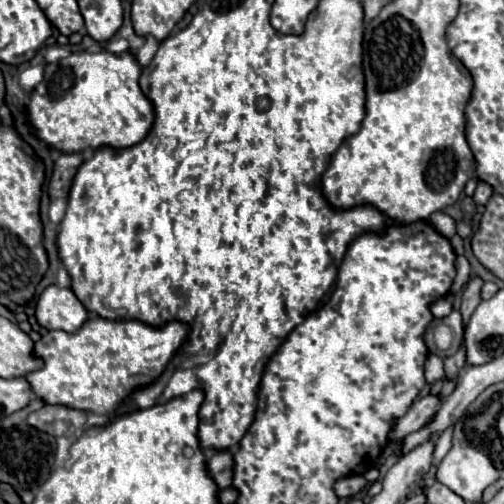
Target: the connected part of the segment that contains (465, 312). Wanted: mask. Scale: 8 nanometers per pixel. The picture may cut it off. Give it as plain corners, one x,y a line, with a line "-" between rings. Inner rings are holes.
475,277
475,279
471,279
471,281
465,285
465,289
463,289
463,295
461,295
461,307
459,307
459,313
463,315
463,327
467,325
469,315
475,311
477,303
481,301
481,297
479,297
481,287
483,287
483,279

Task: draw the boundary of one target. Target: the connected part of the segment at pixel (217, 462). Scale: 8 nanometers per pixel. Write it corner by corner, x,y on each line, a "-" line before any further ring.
219,449
209,459
209,473
219,485
219,489
225,489
233,481
233,453
229,449

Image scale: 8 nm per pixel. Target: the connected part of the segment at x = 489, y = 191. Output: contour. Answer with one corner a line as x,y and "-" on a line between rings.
479,181
475,197
473,197
475,203
487,203
491,199
491,195
493,195
493,187
489,183
485,183
485,181

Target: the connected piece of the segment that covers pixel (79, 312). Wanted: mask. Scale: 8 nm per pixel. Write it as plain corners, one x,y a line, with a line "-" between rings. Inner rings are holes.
51,285
37,299
37,321
45,329
73,333
87,321
87,309
71,289

